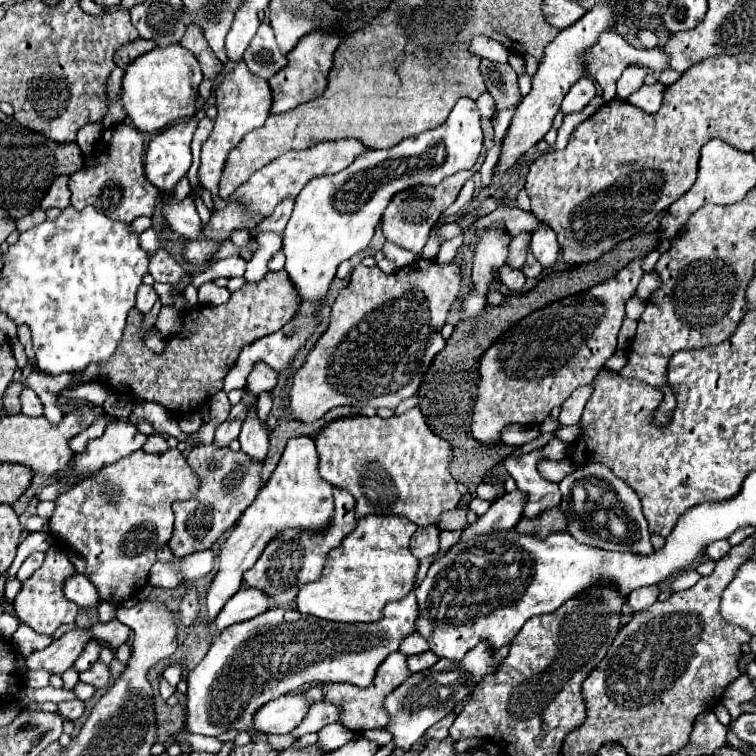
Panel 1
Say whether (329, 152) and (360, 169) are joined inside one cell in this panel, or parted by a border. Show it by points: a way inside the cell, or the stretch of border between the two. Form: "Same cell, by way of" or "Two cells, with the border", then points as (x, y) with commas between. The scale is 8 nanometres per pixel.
Two cells, with the border (295, 200), (298, 193), (311, 180), (319, 176), (339, 173), (342, 169), (348, 167), (350, 163), (353, 163), (357, 156), (361, 156), (367, 148)

